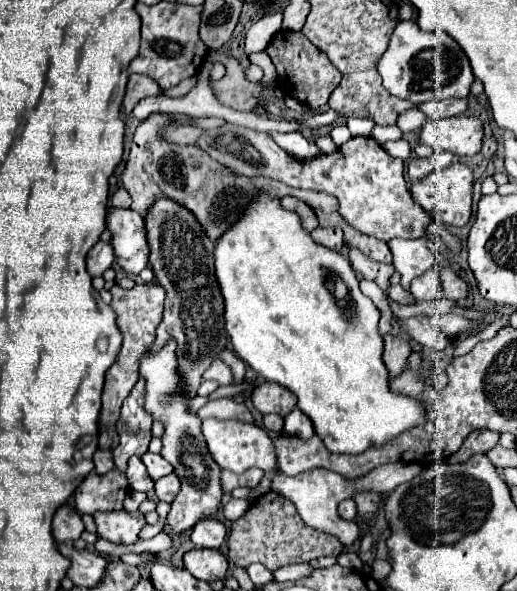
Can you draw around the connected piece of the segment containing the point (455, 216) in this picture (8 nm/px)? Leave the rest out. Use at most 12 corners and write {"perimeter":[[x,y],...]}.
{"perimeter":[[464,163],[412,185],[412,199],[445,226],[472,215],[472,169]]}

